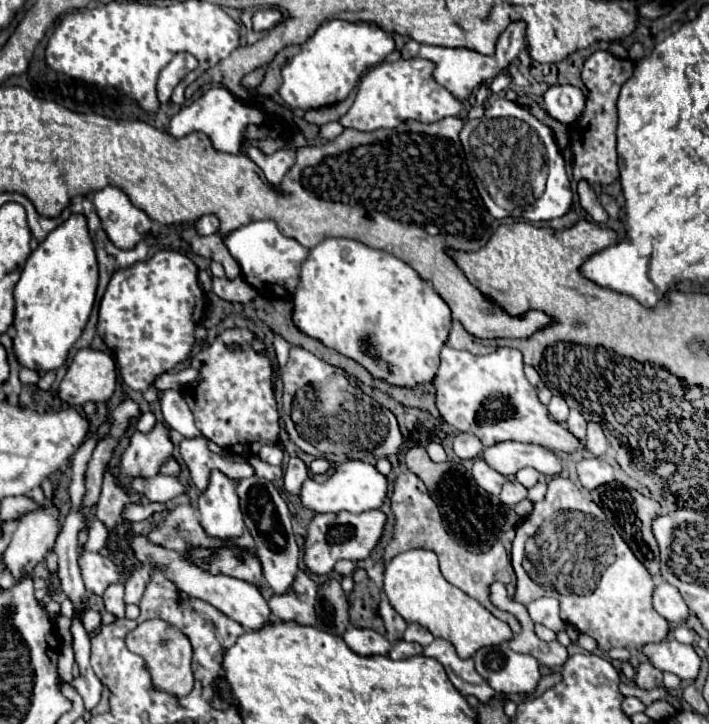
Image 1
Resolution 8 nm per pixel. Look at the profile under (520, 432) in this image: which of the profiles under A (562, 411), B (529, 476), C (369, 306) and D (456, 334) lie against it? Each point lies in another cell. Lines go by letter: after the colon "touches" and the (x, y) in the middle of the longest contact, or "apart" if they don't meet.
A: touches (552, 418)
B: apart
C: touches (438, 365)
D: touches (468, 350)

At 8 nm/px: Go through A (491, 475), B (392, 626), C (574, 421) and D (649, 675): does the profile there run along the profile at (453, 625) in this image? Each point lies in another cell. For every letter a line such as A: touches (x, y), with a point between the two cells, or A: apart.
A: apart
B: touches (394, 608)
C: apart
D: apart

